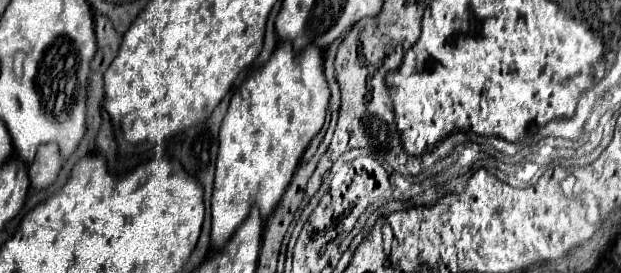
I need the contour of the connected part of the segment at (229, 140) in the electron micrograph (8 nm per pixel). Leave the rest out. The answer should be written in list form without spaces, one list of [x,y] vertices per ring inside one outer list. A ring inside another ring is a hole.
[[[282,43],[272,57],[256,69],[230,99],[228,113],[220,127],[220,149],[216,161],[214,197],[212,197],[212,245],[214,249],[234,235],[238,225],[246,219],[250,205],[258,205],[262,217],[270,217],[276,203],[284,195],[302,153],[324,125],[330,89],[324,77],[324,59],[318,47],[306,47],[300,55],[292,49],[292,43]]]

